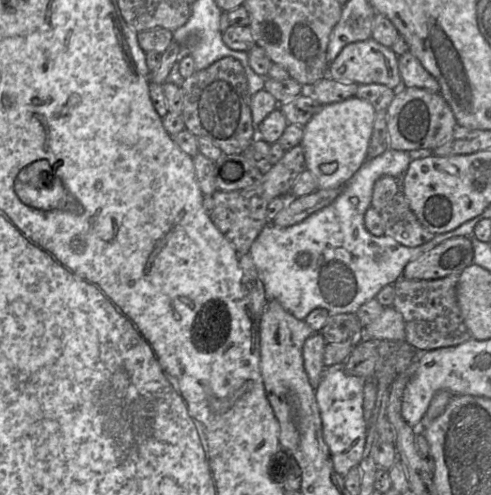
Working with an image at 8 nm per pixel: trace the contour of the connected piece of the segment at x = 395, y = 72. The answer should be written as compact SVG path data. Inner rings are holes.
M373 38L346 45L333 62L328 64L327 76L338 82L356 84L382 84L398 91L402 80L398 68L398 56L391 49Z

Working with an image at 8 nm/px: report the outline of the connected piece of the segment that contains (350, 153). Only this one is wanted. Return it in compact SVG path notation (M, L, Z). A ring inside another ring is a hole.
M356 96L323 105L303 127L301 142L307 169L316 179L318 189L344 187L367 160L376 110Z

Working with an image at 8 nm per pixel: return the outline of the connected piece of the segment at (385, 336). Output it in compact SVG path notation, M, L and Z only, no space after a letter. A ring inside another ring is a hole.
M389 306L382 314L367 325L364 330L364 340L405 340L405 321L400 312Z

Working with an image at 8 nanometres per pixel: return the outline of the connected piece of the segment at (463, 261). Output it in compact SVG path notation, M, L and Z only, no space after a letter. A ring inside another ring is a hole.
M454 237L437 245L410 261L402 278L408 280L434 280L460 274L473 264L474 250L469 237Z

